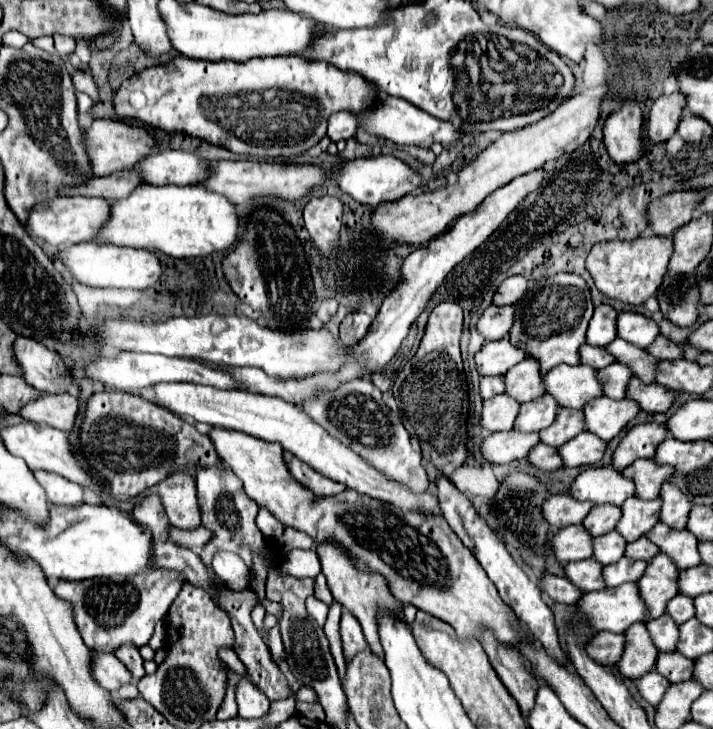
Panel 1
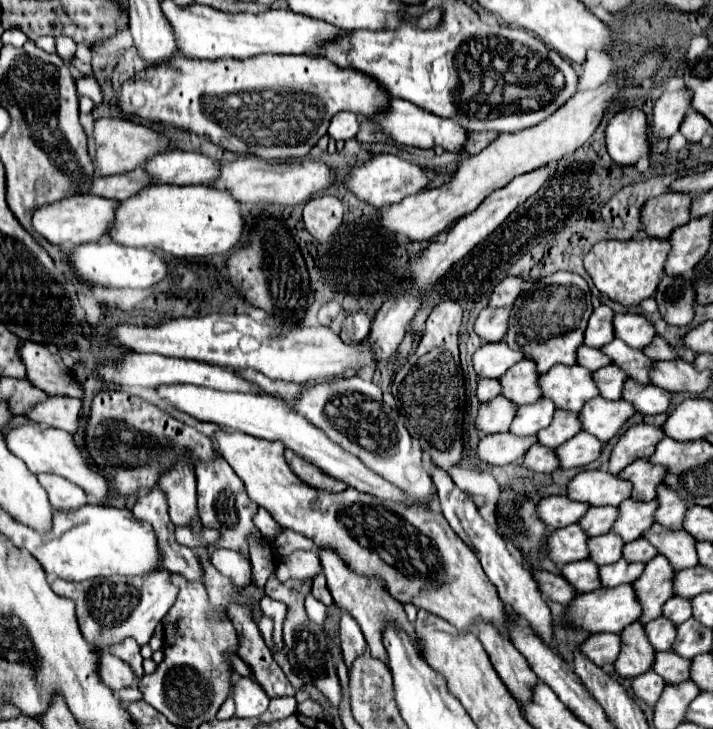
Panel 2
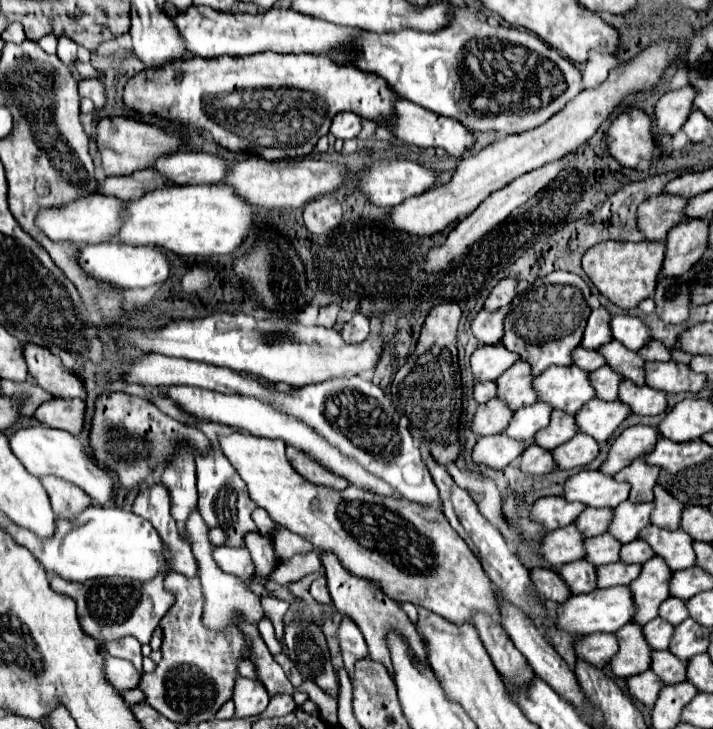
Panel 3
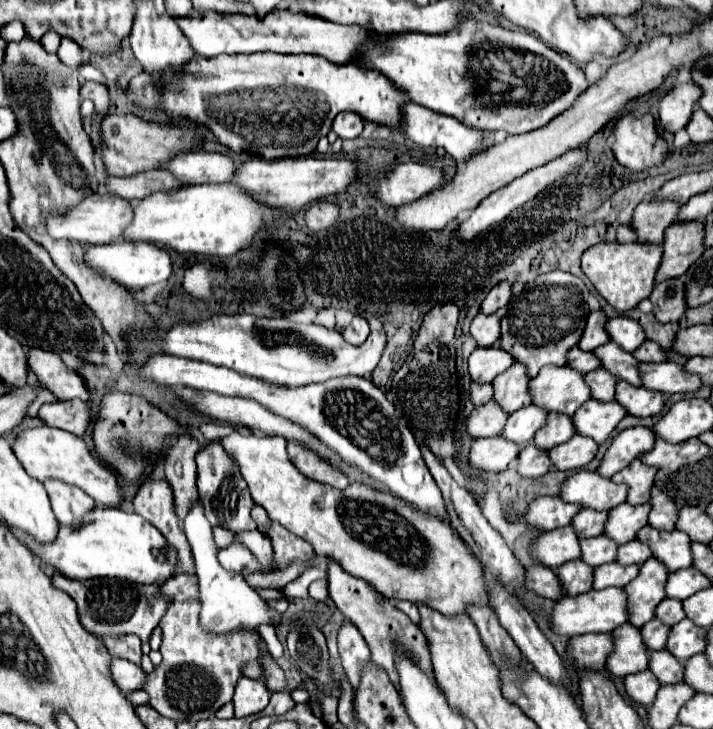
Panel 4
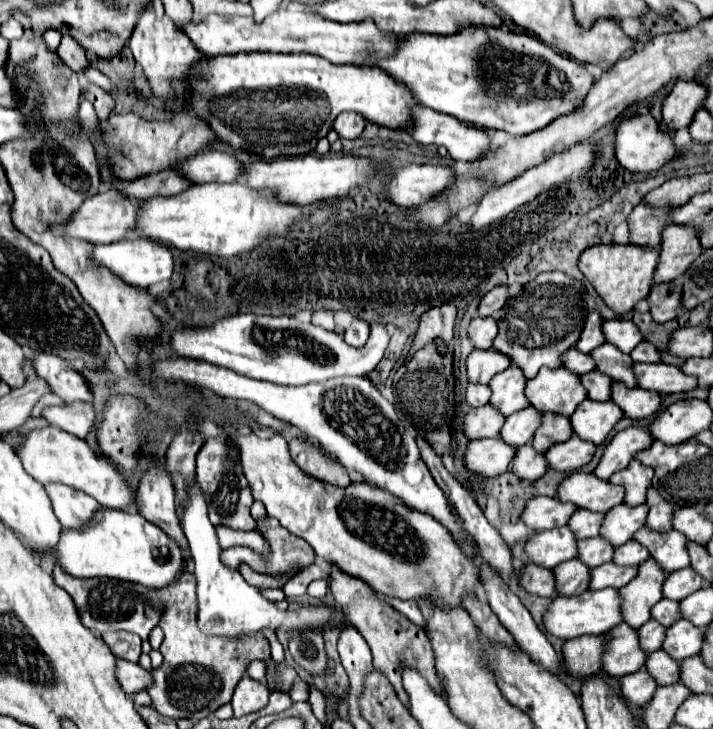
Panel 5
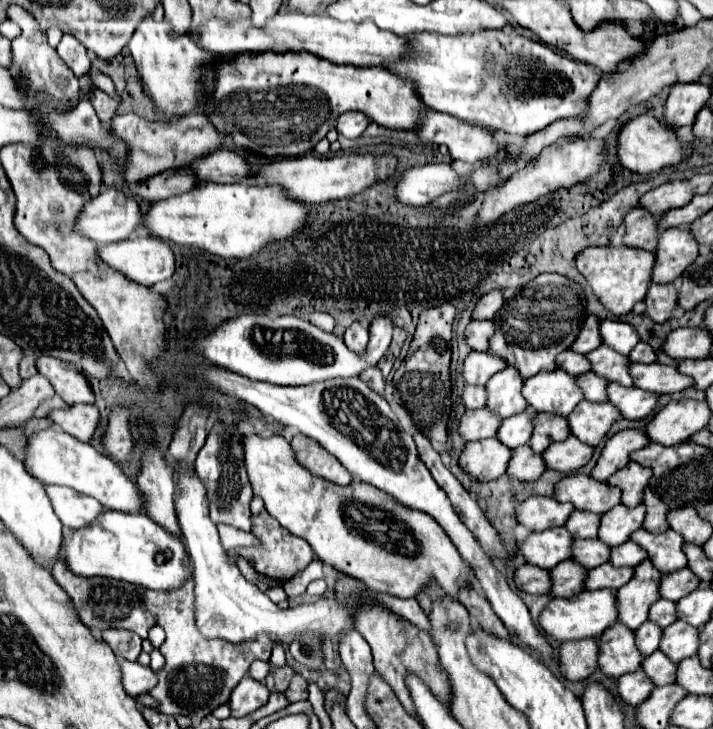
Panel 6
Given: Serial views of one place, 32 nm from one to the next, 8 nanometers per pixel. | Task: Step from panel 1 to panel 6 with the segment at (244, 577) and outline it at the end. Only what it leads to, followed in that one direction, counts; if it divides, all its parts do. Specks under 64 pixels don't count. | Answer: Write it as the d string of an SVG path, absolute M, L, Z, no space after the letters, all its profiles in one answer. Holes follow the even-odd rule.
M262 510L260 514L252 516L252 530L250 532L260 540L260 546L256 546L256 548L236 548L236 550L230 550L228 556L234 562L236 562L236 556L244 556L246 560L254 560L254 570L260 572L262 576L274 578L278 582L286 582L286 580L292 580L292 578L300 576L304 572L304 568L312 562L310 544L304 542L302 538L294 536L286 528L282 528L278 524L278 520L268 516L266 510Z

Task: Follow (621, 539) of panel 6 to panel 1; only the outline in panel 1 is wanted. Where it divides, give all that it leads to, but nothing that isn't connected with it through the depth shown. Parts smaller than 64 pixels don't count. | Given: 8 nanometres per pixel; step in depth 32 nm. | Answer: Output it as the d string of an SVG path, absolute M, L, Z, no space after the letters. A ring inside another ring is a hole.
M628 498L622 508L620 524L616 524L616 532L624 536L626 542L634 542L646 532L652 530L652 524L658 522L658 510L662 502L656 500L640 500L640 498Z

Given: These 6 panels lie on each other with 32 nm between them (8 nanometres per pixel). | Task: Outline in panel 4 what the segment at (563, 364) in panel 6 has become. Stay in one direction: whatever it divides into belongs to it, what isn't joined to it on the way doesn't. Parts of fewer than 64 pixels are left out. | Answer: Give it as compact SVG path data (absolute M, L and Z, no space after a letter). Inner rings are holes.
M572 348L572 352L568 352L568 366L586 374L586 372L596 370L600 362L592 352L582 352L580 348Z

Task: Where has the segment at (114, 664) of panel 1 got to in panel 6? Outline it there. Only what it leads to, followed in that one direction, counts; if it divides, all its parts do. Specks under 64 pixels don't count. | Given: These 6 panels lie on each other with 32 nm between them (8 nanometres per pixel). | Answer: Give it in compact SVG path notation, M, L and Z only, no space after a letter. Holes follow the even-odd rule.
M120 660L120 668L122 668L124 690L132 698L148 694L156 686L156 672L150 666L142 666L130 660Z

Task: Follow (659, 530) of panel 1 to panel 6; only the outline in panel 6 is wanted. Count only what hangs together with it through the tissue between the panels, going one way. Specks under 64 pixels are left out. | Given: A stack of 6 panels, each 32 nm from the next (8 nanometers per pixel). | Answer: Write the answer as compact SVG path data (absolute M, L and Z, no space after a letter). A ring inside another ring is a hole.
M640 528L640 530L632 532L630 538L632 538L632 542L640 544L640 548L646 550L650 562L662 574L680 570L680 568L684 568L688 564L684 552L682 552L684 540L674 530L662 532L662 534L650 534L644 528Z

